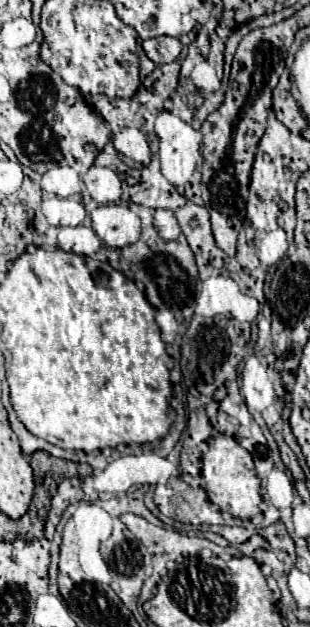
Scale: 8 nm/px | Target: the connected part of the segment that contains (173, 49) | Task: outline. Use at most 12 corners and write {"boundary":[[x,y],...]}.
{"boundary":[[158,36],[142,42],[154,64],[178,58],[182,44],[178,38]]}

